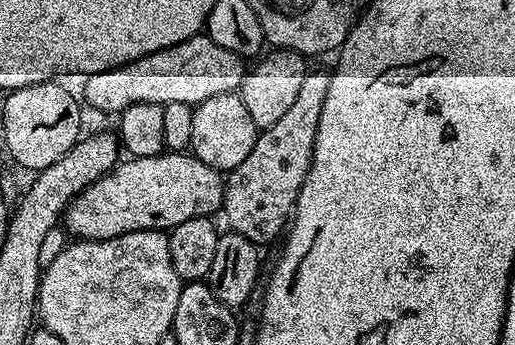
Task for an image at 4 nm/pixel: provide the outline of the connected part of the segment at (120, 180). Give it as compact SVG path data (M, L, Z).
M164 152L144 158L128 157L75 197L75 201L65 211L65 230L68 235L75 234L71 236L76 239L89 242L109 240L138 230L169 232L177 224L185 224L185 220L211 218L214 210L216 213L223 205L224 185L225 178L220 171L209 168L209 164L201 164L201 160L197 160L190 152Z

